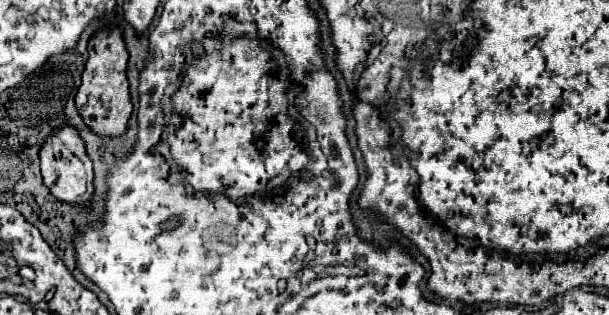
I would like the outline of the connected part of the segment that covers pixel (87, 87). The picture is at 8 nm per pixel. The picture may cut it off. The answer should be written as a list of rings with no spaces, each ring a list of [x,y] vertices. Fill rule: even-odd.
[[[118,28],[108,32],[98,32],[88,46],[88,62],[82,72],[82,86],[76,94],[76,108],[82,116],[84,124],[96,136],[122,136],[128,130],[128,120],[132,114],[130,88],[126,78],[128,52],[122,42],[122,34]]]

